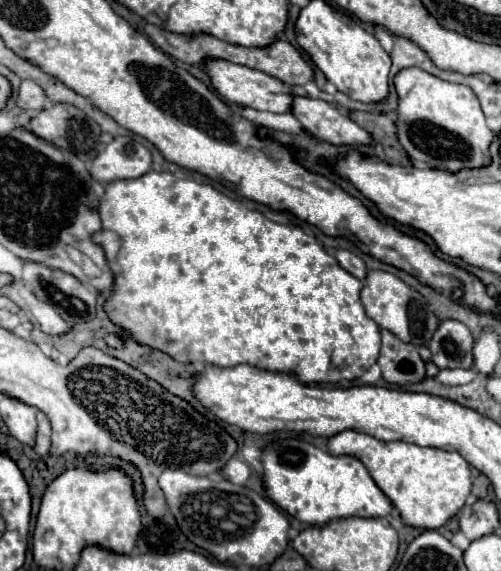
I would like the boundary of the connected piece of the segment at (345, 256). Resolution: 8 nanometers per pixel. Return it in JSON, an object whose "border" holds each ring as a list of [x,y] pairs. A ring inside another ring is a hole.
{"border":[[[338,250],[338,252],[334,254],[334,258],[336,258],[336,262],[338,262],[346,272],[350,272],[352,276],[356,276],[358,280],[362,280],[362,278],[366,276],[366,266],[364,266],[364,262],[362,262],[358,256],[354,256],[350,250]]]}

